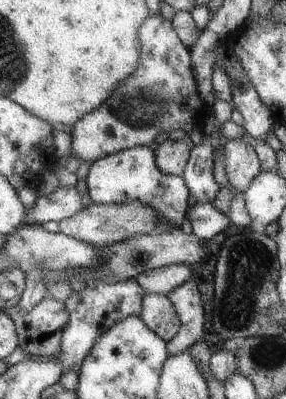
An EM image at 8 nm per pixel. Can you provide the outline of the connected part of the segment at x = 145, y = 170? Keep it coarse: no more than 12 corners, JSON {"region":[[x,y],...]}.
{"region":[[149,146],[93,162],[93,204],[139,201],[187,228],[183,176],[164,175]]}

